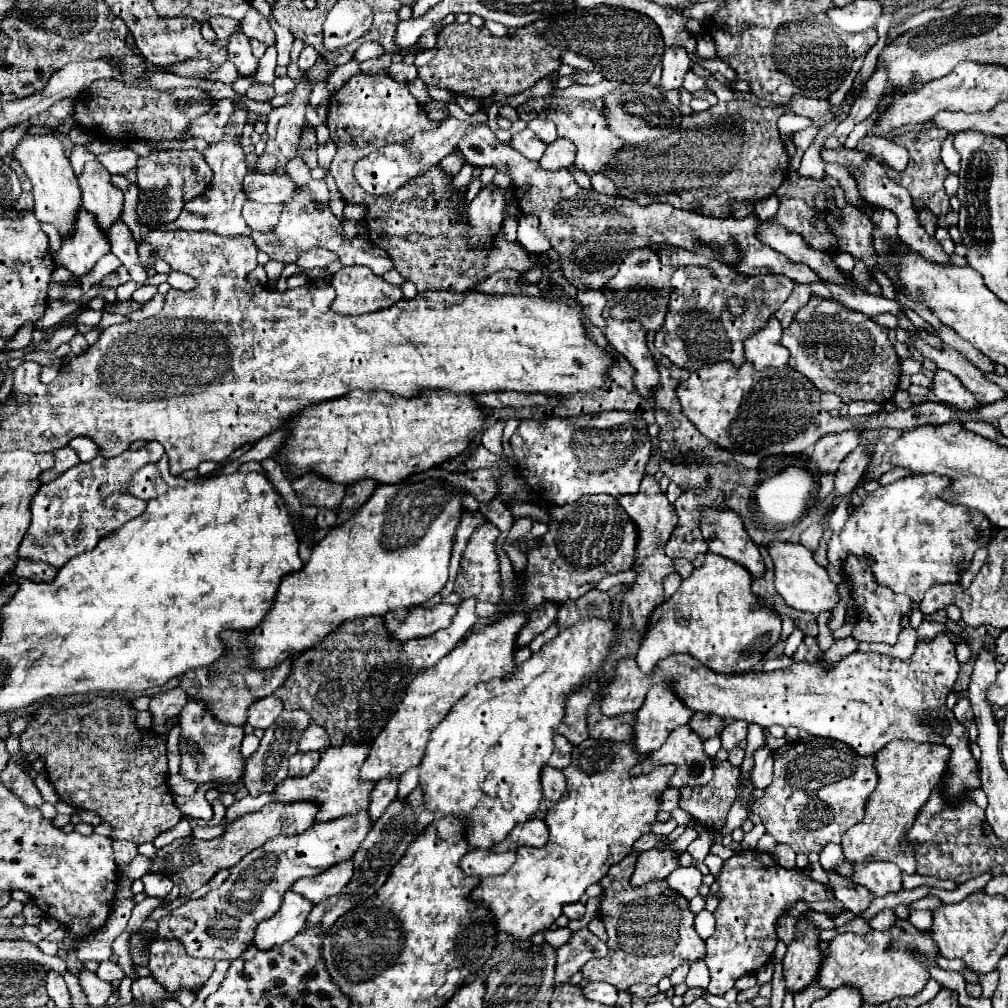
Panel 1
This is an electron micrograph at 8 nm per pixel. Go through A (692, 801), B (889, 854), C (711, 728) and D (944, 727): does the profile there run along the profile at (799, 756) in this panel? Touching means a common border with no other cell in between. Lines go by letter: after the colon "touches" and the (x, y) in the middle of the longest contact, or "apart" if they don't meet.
A: apart
B: touches (867, 801)
C: apart
D: touches (845, 743)

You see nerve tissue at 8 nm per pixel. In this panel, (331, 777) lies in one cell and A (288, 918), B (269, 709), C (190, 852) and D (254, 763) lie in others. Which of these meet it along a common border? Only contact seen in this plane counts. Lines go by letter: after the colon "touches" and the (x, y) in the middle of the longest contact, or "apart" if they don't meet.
A: apart
B: apart
C: touches (282, 801)
D: touches (267, 793)

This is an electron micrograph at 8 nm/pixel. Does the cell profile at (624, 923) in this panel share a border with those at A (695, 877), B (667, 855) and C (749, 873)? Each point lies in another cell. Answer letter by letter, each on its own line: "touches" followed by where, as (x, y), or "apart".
A: touches (676, 891)
B: touches (647, 881)
C: touches (705, 949)

